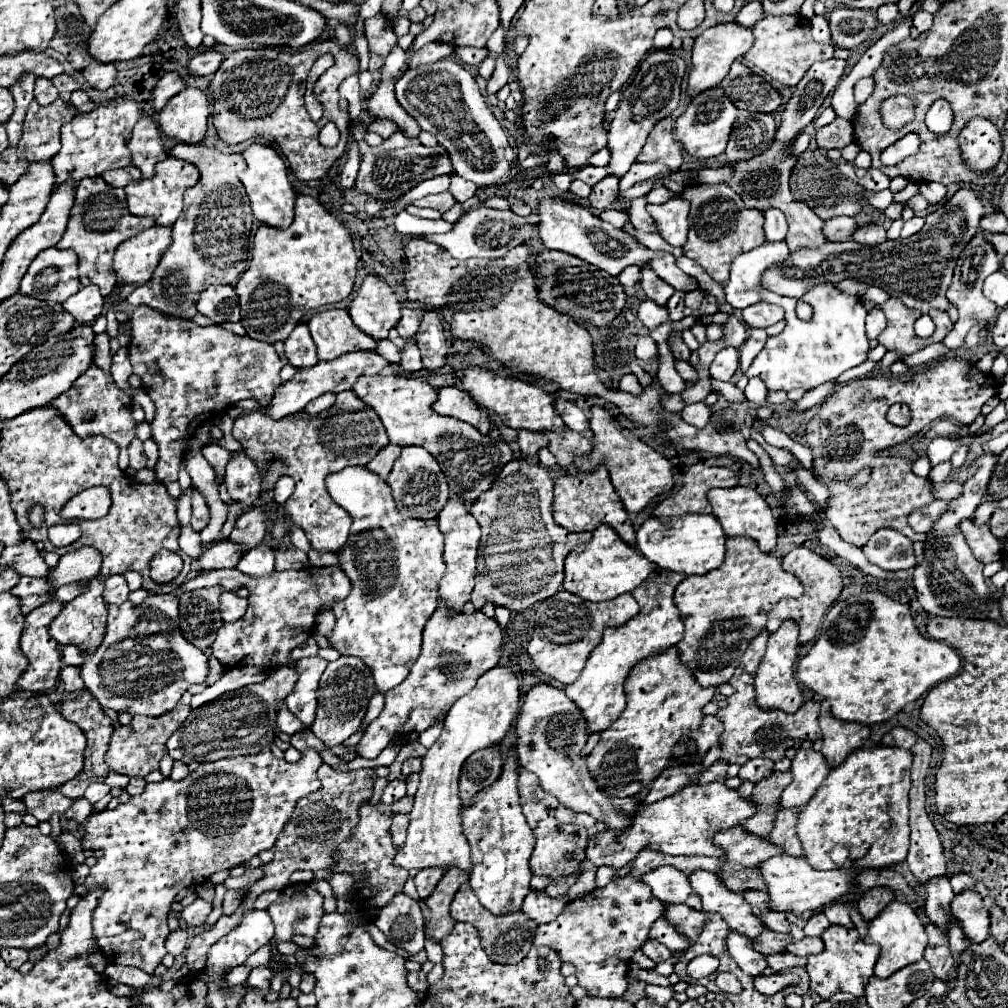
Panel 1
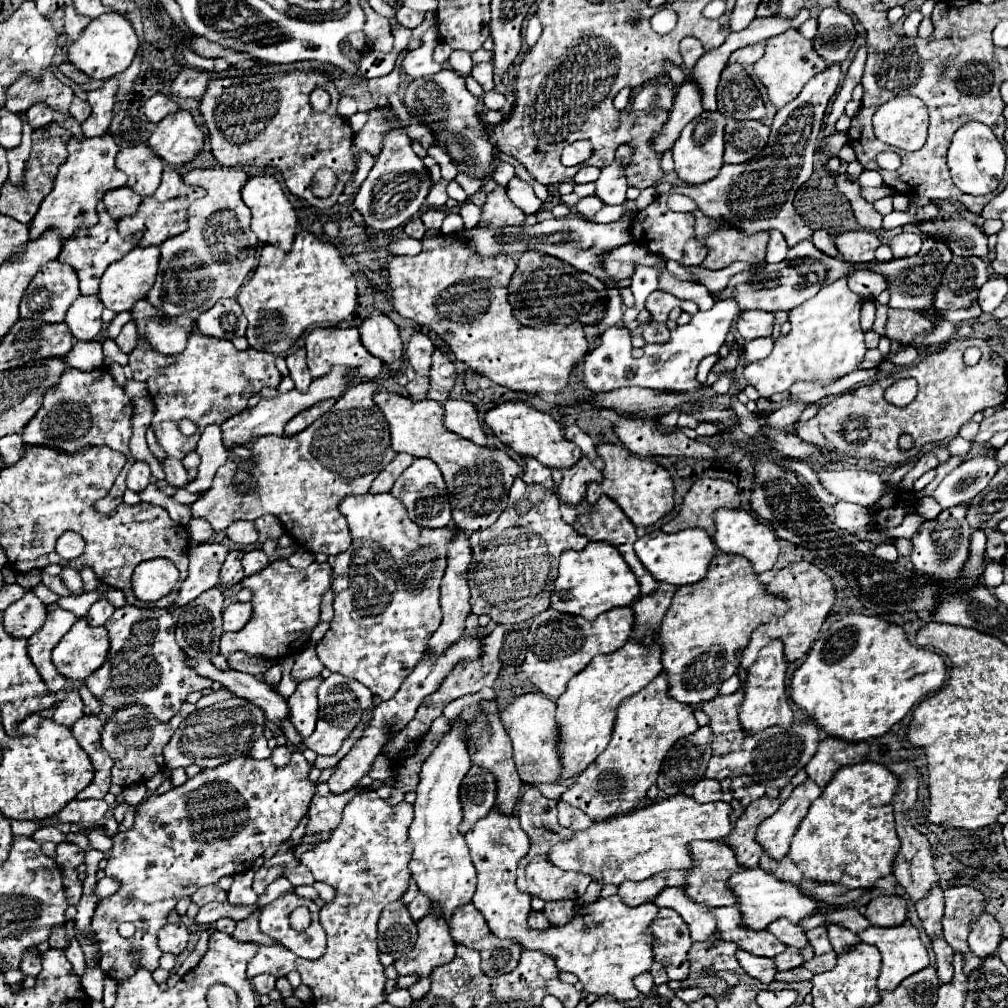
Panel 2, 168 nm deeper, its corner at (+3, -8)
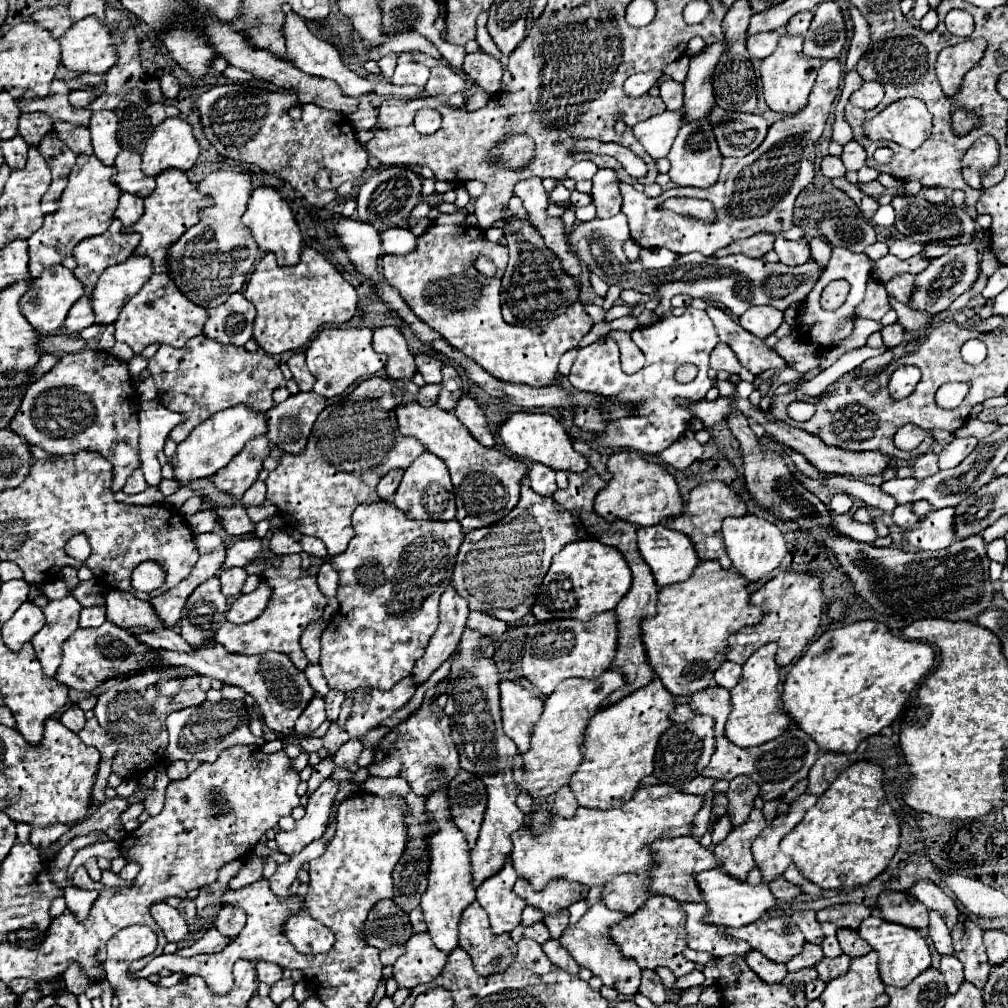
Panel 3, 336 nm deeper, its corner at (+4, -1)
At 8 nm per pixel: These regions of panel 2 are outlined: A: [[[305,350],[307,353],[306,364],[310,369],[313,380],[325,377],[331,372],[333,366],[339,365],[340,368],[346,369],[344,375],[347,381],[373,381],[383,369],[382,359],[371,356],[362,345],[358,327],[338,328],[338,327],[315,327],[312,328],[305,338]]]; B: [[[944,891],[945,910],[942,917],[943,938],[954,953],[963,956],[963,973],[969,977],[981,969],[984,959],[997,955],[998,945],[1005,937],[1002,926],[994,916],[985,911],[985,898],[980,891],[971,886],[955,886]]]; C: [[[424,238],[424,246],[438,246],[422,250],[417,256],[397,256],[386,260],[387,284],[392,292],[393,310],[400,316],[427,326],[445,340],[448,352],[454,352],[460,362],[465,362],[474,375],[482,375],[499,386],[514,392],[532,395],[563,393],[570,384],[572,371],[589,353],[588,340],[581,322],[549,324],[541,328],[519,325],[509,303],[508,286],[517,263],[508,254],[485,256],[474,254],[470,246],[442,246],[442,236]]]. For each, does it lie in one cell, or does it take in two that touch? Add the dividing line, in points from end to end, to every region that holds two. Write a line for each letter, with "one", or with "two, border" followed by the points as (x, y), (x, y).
A: one
B: two, border (985, 911), (970, 926), (966, 939), (969, 948), (983, 959)
C: one

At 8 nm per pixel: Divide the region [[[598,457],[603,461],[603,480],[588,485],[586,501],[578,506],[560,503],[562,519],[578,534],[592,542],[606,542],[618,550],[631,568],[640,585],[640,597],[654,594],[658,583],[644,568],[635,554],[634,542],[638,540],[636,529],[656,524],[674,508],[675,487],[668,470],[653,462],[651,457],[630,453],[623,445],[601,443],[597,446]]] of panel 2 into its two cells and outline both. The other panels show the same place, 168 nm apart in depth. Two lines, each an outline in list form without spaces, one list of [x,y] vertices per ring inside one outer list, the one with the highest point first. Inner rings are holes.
[[[601,443],[597,446],[598,457],[603,461],[603,480],[588,485],[586,501],[594,506],[600,497],[607,496],[622,508],[635,527],[647,528],[656,524],[674,508],[675,487],[668,470],[653,462],[651,457],[630,453],[623,445]]]
[[[603,495],[594,506],[591,506],[587,501],[582,501],[578,506],[569,506],[560,503],[560,512],[562,519],[570,524],[582,537],[586,537],[592,542],[606,542],[607,545],[612,545],[618,550],[623,557],[623,561],[627,562],[627,566],[631,568],[631,573],[637,578],[637,582],[640,585],[640,597],[645,597],[656,592],[659,582],[644,568],[638,555],[635,554],[634,542],[638,540],[638,536],[636,535],[637,527],[630,522],[622,508],[619,508],[611,498]]]

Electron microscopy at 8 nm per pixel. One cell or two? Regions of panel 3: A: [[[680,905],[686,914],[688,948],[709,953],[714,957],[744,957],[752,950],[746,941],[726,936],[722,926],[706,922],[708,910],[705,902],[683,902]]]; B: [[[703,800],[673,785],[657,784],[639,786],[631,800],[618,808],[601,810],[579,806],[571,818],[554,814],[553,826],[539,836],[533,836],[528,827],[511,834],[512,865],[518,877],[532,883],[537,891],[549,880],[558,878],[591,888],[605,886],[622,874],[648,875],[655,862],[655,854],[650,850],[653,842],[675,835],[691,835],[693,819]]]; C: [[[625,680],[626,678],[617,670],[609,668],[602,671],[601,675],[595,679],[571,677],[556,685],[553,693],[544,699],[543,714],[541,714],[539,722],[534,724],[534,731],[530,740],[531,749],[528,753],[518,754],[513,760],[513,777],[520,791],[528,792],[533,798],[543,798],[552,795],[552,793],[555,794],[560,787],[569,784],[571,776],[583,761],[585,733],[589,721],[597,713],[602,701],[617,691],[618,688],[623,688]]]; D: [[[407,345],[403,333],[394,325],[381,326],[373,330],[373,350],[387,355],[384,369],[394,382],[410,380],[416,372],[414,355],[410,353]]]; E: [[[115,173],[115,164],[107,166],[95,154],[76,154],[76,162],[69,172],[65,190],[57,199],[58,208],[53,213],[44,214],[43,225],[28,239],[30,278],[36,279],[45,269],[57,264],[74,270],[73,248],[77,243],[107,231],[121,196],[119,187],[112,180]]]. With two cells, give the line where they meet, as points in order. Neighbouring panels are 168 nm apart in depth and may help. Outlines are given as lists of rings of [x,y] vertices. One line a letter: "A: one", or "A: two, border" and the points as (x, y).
A: one
B: one
C: one
D: one
E: one

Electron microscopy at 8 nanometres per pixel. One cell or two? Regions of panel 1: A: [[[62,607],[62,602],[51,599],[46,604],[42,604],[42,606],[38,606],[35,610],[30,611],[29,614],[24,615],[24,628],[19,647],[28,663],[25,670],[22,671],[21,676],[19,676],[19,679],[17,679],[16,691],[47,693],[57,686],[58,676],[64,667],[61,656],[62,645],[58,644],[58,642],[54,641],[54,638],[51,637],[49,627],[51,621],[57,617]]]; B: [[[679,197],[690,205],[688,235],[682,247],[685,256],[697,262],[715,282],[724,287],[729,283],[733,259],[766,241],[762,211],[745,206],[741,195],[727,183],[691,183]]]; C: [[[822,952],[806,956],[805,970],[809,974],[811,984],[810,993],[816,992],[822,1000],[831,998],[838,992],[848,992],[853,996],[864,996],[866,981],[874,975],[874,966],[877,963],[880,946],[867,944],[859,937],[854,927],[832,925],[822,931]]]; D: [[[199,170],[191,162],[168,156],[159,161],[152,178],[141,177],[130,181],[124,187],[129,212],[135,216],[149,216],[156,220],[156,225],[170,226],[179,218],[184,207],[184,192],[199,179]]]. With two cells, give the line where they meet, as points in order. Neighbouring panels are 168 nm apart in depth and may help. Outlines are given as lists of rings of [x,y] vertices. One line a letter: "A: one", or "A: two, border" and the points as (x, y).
A: one
B: one
C: one
D: one

